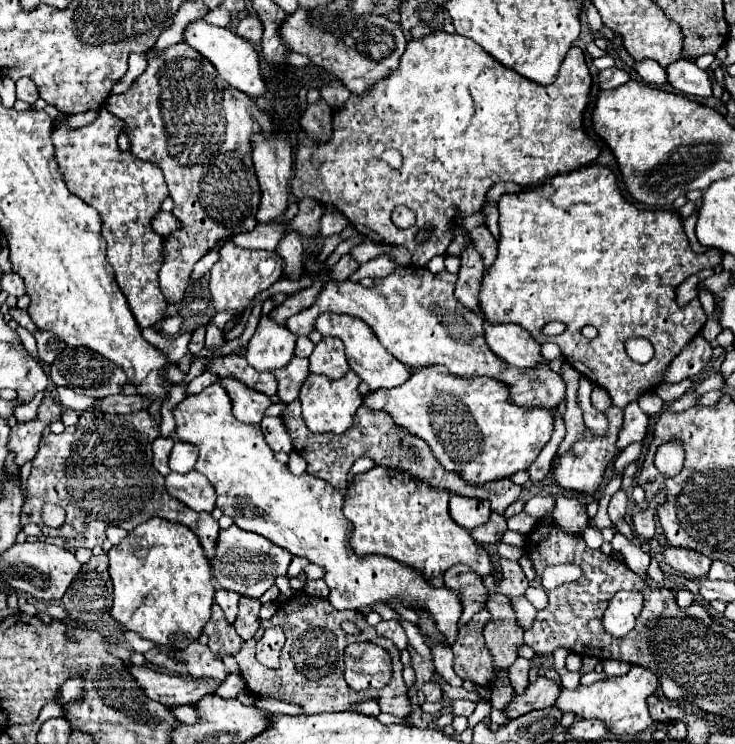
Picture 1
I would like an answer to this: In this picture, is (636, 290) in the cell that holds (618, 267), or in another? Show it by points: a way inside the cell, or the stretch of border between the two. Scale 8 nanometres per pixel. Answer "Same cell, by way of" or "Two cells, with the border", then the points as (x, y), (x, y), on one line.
Same cell, by way of (622, 281)

